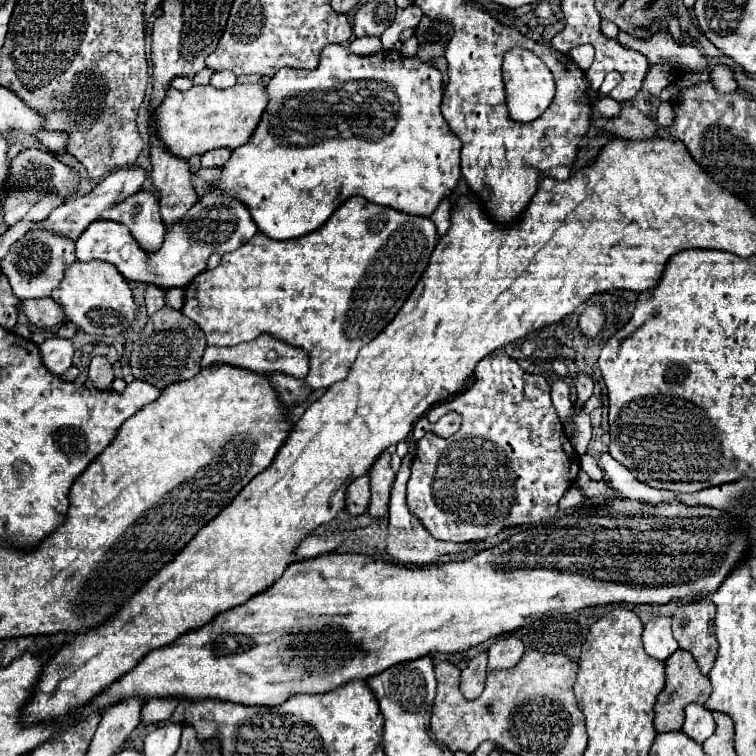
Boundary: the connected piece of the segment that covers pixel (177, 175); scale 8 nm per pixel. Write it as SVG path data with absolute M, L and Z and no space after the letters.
M149 120L149 142L151 142L151 178L159 194L161 216L165 226L175 224L195 202L197 192L191 184L191 172L187 160L165 152L157 140L153 140L153 122Z

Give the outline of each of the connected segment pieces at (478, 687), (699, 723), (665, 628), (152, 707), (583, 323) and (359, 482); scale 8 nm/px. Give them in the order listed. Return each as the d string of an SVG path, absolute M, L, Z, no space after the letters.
M487 650L477 654L469 666L461 672L461 692L467 700L477 698L483 692L487 676Z
M689 704L685 708L685 724L683 732L695 742L703 744L715 732L715 720L711 712L707 712L701 704Z
M655 616L645 624L643 646L645 652L655 660L667 660L675 650L679 650L679 644L671 634L669 616Z
M151 698L147 700L147 704L143 706L141 712L141 720L143 724L157 724L163 720L169 720L169 716L173 714L173 710L177 708L181 698Z
M587 306L585 312L579 316L579 328L589 338L595 338L601 332L603 322L605 322L605 318L601 312L601 306Z
M361 476L347 488L347 510L351 514L363 514L369 506L369 478Z

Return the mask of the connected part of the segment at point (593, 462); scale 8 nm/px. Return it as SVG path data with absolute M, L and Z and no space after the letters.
M585 454L585 456L579 458L579 466L581 466L581 470L585 470L591 476L591 480L601 480L603 478L603 472L601 472L601 468L597 464L597 458Z

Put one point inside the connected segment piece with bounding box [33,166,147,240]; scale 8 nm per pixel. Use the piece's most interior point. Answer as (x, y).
(72, 217)

